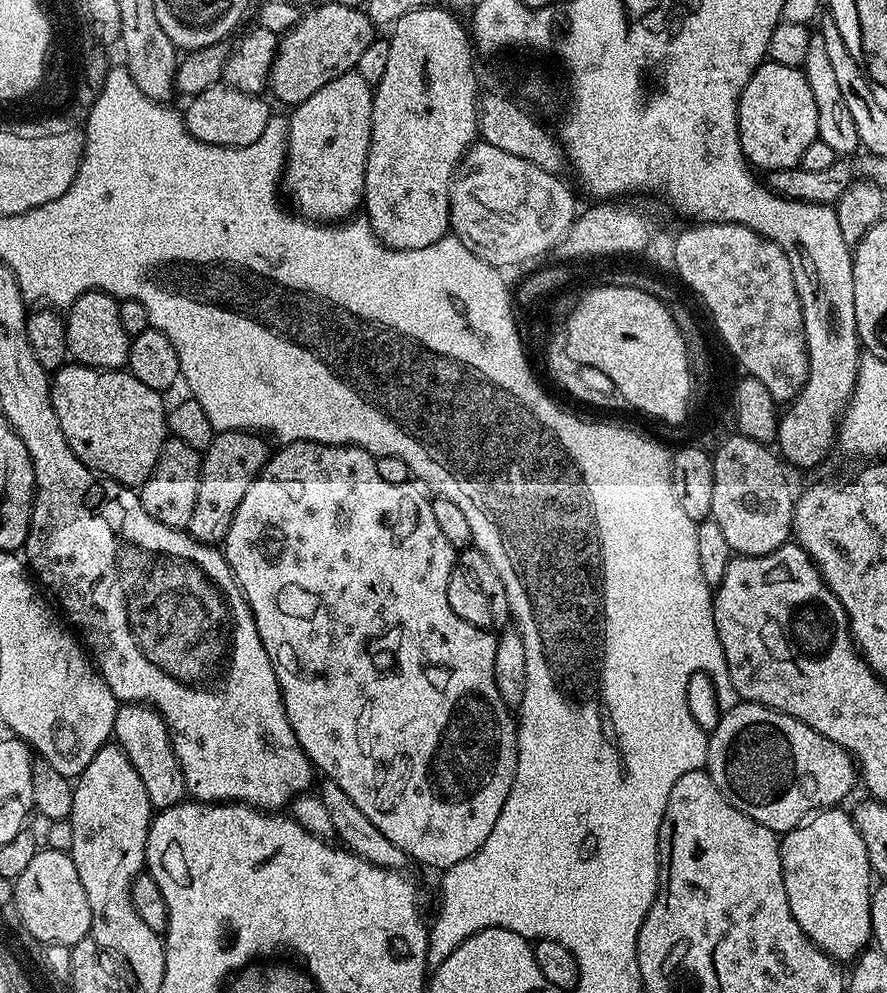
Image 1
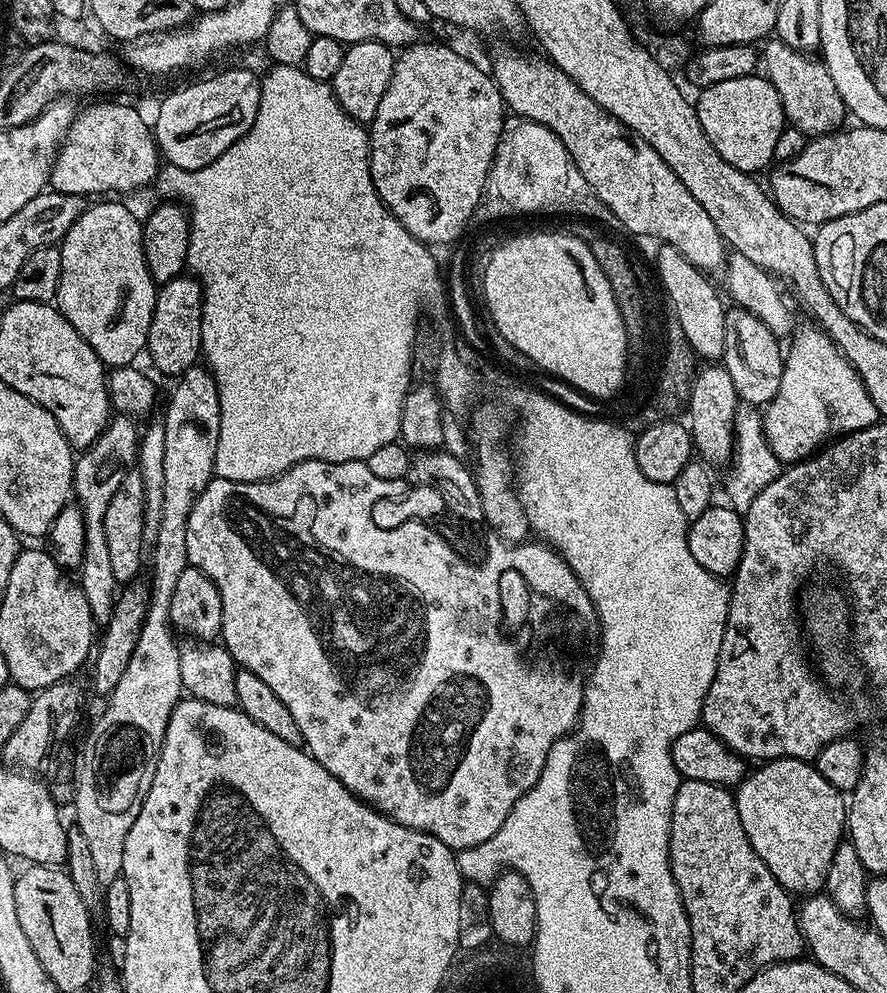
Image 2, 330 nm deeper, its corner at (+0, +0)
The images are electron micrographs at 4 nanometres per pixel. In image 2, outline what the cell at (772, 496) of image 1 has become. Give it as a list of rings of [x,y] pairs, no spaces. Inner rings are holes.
[[[716,362],[705,363],[692,378],[692,389],[686,415],[692,419],[690,431],[692,446],[699,459],[709,466],[727,465],[733,459],[736,442],[736,410],[738,401],[734,390],[734,381],[726,374],[723,366]],[[704,367],[704,369],[702,369]]]

